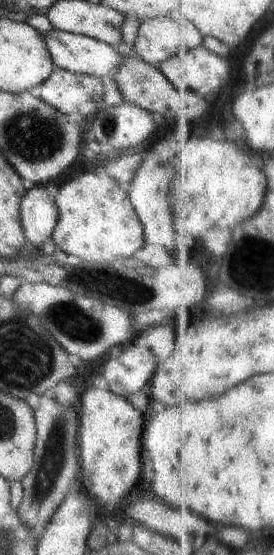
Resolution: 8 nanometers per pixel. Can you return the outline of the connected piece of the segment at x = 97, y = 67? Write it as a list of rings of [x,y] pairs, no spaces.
[[[59,29],[41,34],[47,46],[47,52],[55,68],[68,70],[73,74],[113,76],[119,70],[123,57],[115,48],[99,40],[76,35]]]

